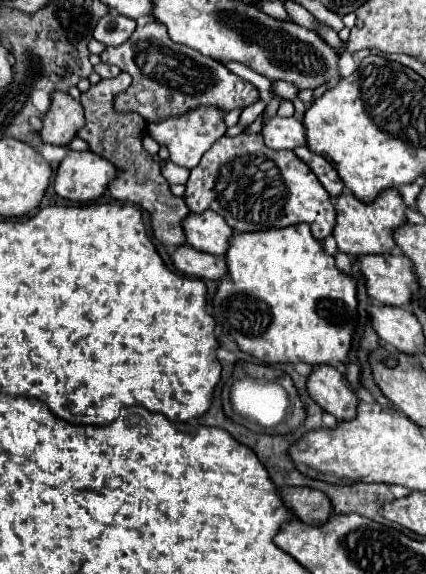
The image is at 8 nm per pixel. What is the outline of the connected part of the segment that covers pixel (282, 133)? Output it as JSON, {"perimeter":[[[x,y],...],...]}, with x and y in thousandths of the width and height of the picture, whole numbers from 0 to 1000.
{"perimeter":[[[641,202],[622,209],[613,237],[622,244],[622,254],[631,254],[636,261],[688,261],[692,254],[716,251],[711,216],[692,206]]]}

